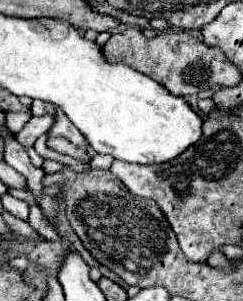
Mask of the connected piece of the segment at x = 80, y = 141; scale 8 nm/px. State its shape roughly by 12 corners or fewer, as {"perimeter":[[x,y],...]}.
{"perimeter":[[57,108],[57,120],[48,131],[48,137],[57,134],[71,140],[75,146],[83,146],[89,152],[89,142],[73,126],[65,112]]}

